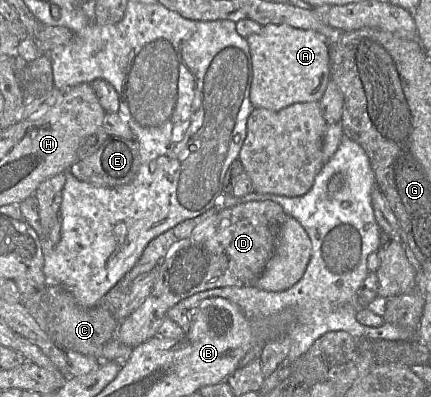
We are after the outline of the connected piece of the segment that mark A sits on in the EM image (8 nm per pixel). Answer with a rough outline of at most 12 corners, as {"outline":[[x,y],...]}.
{"outline":[[268,24],[246,38],[254,108],[319,102],[329,44]]}

